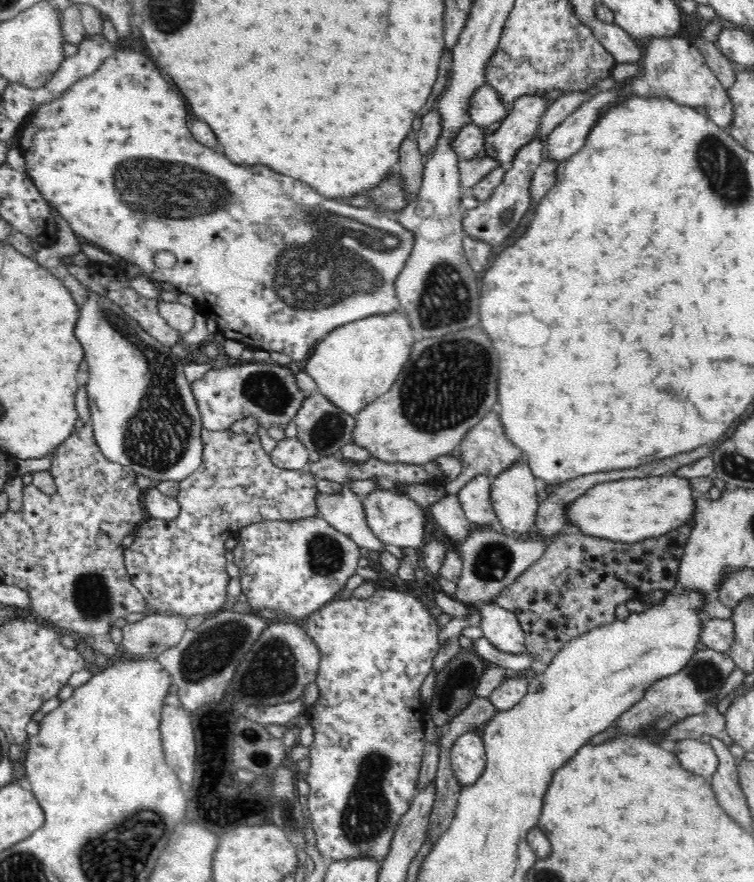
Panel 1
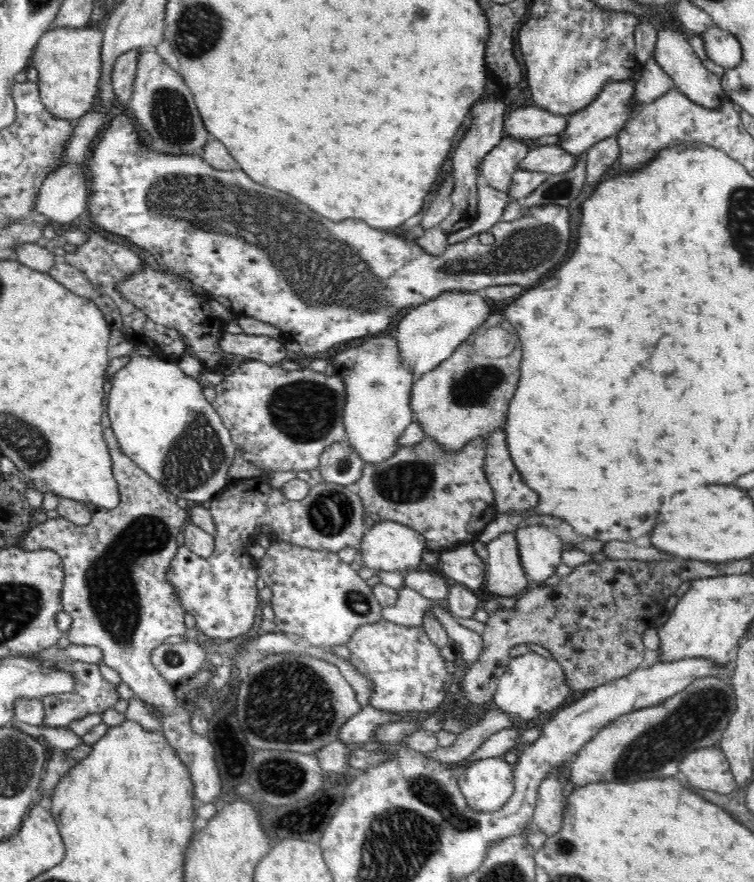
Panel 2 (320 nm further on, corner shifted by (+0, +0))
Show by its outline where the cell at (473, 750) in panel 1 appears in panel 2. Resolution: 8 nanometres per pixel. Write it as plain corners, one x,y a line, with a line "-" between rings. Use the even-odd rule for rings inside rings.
502,757
470,761
456,777
469,807
474,810
500,810
514,794
513,766

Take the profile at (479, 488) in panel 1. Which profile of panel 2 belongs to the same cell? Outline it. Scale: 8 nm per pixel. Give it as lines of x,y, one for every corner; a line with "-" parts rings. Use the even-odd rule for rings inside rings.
504,532
486,545
488,550
488,560
485,560
486,588
492,595
506,598
522,594
529,580
521,565
514,533

